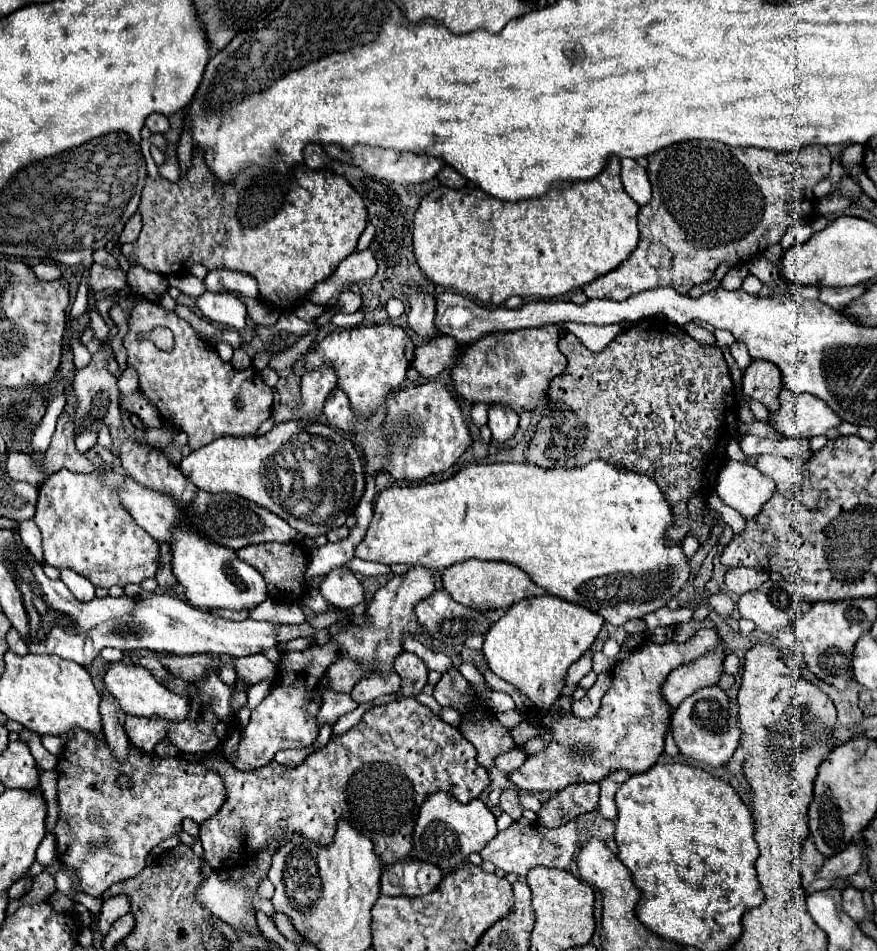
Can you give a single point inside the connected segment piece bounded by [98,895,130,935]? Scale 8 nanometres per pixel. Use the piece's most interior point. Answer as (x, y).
(116, 906)

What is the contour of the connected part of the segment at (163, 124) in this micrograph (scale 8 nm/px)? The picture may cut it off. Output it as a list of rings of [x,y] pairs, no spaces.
[[[152,113],[146,119],[146,127],[150,129],[150,133],[166,133],[168,131],[168,119],[160,113]]]

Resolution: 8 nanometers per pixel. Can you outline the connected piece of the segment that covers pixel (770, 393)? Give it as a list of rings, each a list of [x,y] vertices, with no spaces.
[[[756,359],[744,371],[744,385],[742,385],[744,395],[764,403],[768,411],[778,409],[780,389],[782,389],[782,375],[774,363]]]

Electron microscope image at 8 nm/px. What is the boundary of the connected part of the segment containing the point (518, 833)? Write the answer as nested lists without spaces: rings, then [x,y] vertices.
[[[524,817],[514,821],[506,831],[500,831],[482,851],[484,861],[492,861],[496,867],[504,869],[506,873],[516,873],[524,877],[528,869],[536,865],[554,867],[554,869],[568,869],[572,863],[572,855],[578,845],[578,827],[576,821],[568,821],[566,825],[560,825],[556,829],[546,829],[540,823],[530,823]]]

